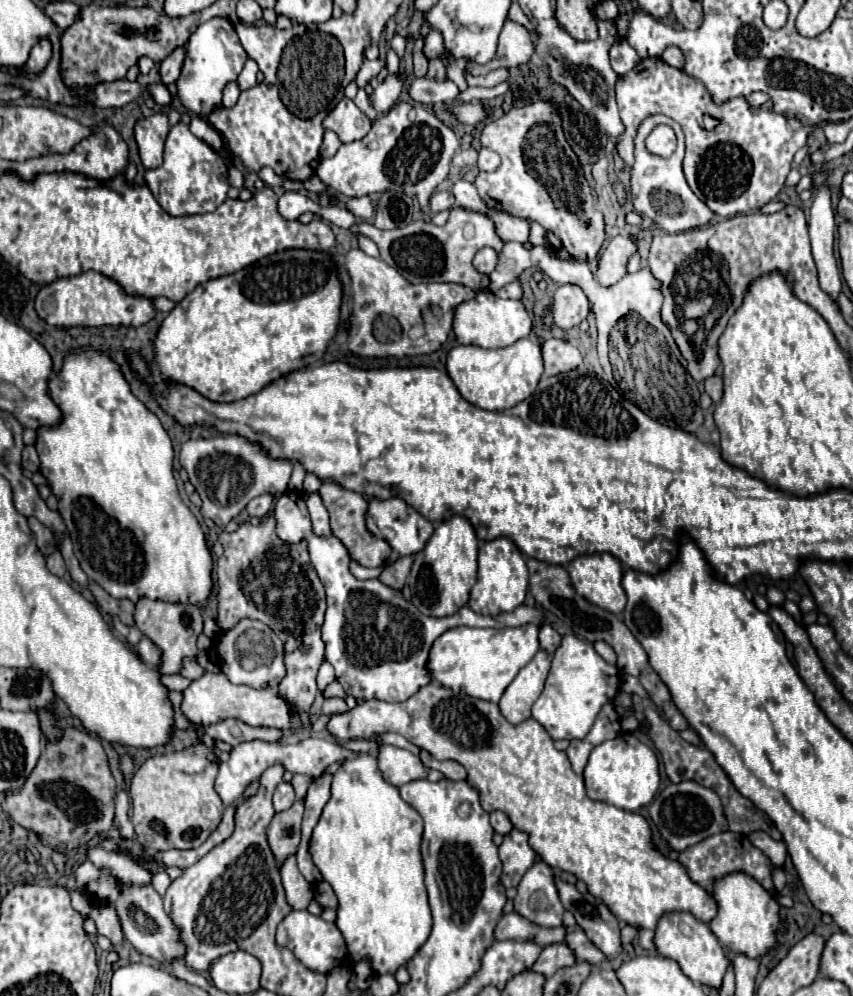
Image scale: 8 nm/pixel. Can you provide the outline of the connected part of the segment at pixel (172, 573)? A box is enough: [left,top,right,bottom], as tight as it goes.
[36,348,212,608]

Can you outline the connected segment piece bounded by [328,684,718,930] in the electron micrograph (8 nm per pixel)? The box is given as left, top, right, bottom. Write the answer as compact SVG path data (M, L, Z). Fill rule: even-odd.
M426 684L406 702L390 704L380 700L366 700L346 714L336 714L328 722L328 732L340 742L346 742L350 738L372 738L382 732L396 732L418 748L428 750L438 760L460 762L468 772L466 782L480 794L480 804L486 812L504 812L514 828L530 834L532 850L548 866L574 874L586 884L592 896L600 898L612 910L618 920L638 930L654 930L658 920L668 912L690 912L696 920L704 924L708 924L718 914L718 904L714 896L700 884L696 884L678 860L670 860L654 848L652 830L644 816L620 810L606 802L590 800L586 796L584 780L582 776L572 772L566 752L556 750L550 734L532 718L514 726L506 722L506 718L500 714L498 704L468 698L464 692L454 692L442 688L440 684Z

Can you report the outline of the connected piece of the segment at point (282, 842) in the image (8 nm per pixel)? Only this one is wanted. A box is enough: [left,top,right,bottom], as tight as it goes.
[268,802,304,862]

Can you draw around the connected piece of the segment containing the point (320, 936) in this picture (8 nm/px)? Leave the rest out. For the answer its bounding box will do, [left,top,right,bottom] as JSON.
[276,910,348,974]

